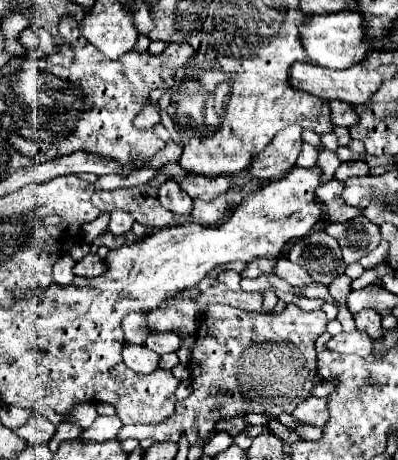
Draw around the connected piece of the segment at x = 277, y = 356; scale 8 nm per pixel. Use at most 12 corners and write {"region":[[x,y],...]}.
{"region":[[209,306],[193,392],[117,440],[207,444],[215,424],[311,396],[321,310]]}

